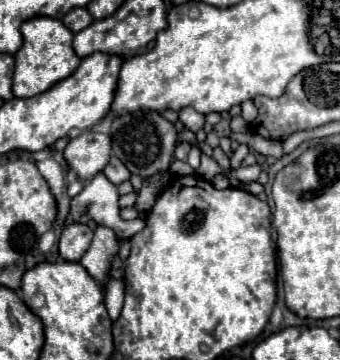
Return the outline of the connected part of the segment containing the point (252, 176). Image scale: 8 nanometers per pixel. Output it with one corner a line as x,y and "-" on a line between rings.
256,163
252,166
240,167
236,170
230,169
228,177
236,178
248,184
257,181
261,171
261,167

